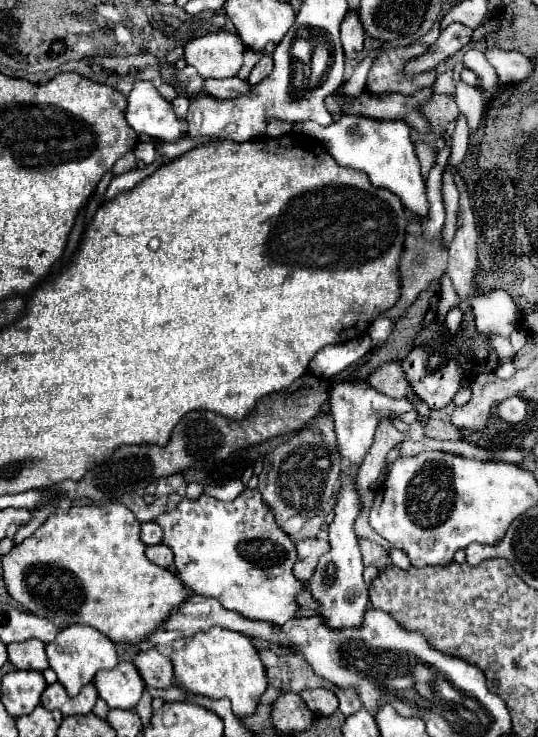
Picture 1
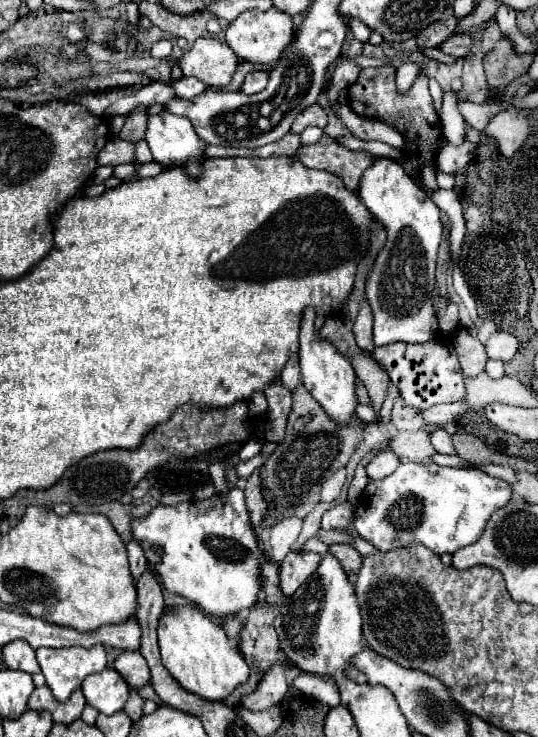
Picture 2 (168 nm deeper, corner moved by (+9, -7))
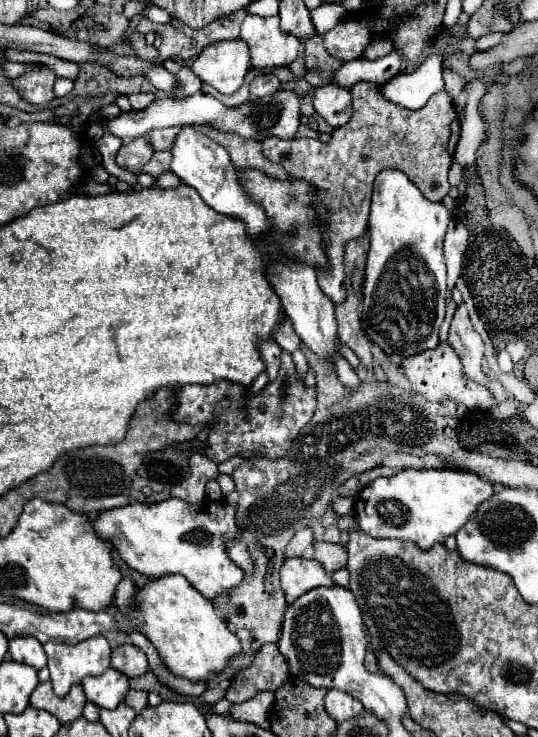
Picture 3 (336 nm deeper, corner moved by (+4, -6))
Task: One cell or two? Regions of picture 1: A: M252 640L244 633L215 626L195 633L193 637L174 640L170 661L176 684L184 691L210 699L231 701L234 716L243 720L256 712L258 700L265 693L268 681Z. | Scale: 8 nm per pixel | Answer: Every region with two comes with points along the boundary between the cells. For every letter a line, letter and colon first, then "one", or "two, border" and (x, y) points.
A: one

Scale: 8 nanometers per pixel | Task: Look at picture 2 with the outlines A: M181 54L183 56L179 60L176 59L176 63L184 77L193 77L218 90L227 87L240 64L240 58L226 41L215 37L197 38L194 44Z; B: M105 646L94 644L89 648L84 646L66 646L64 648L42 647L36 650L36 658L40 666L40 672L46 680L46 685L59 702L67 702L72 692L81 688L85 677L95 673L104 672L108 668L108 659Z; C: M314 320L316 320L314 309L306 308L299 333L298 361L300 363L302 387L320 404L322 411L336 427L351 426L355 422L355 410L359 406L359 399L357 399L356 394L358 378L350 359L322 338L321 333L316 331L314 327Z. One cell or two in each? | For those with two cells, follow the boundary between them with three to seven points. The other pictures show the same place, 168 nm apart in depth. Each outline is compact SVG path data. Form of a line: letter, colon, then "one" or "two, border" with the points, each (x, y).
A: one
B: one
C: one

